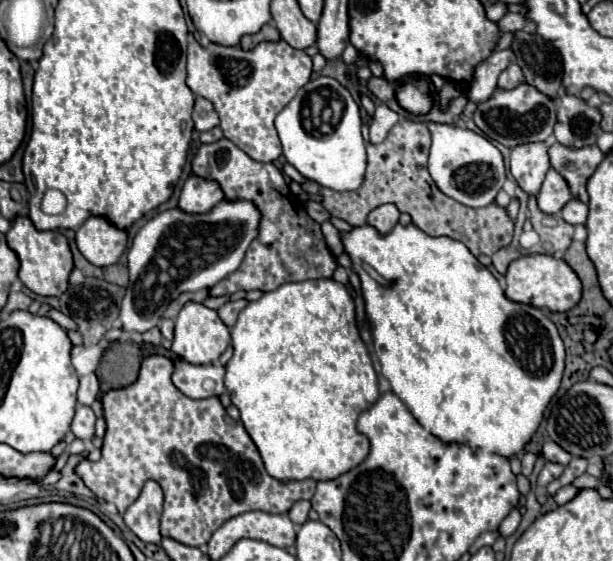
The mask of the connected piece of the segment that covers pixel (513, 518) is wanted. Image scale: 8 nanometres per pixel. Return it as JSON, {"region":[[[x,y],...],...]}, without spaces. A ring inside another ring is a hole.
{"region":[[[514,508],[504,520],[502,520],[502,524],[498,526],[498,532],[500,532],[500,536],[510,536],[510,534],[514,534],[516,532],[516,528],[518,528],[518,524],[520,524],[520,512],[518,512],[518,508]]]}

